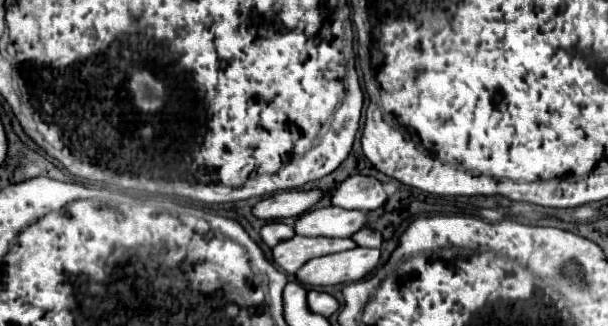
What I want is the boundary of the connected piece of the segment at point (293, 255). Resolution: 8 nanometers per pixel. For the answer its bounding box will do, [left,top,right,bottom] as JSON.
[273,236,357,274]

